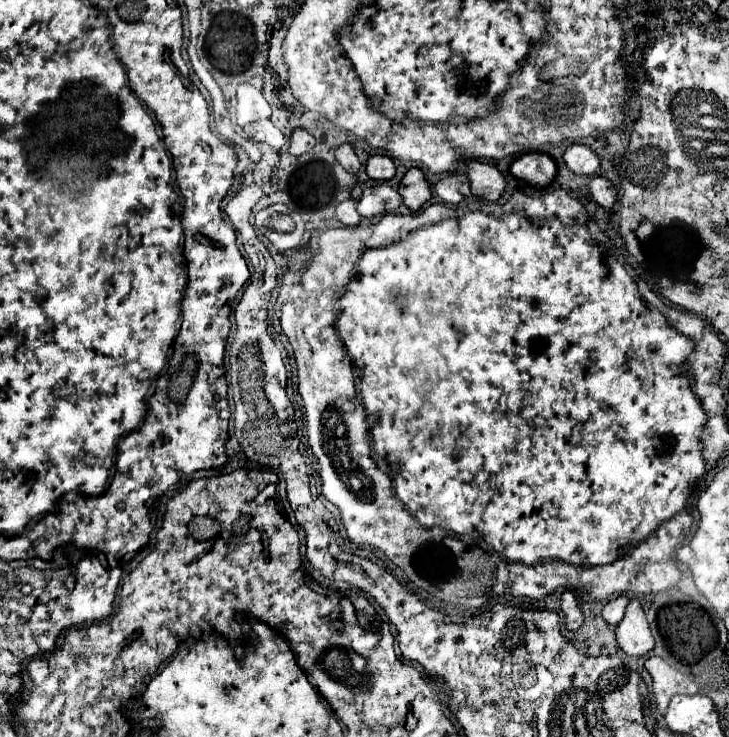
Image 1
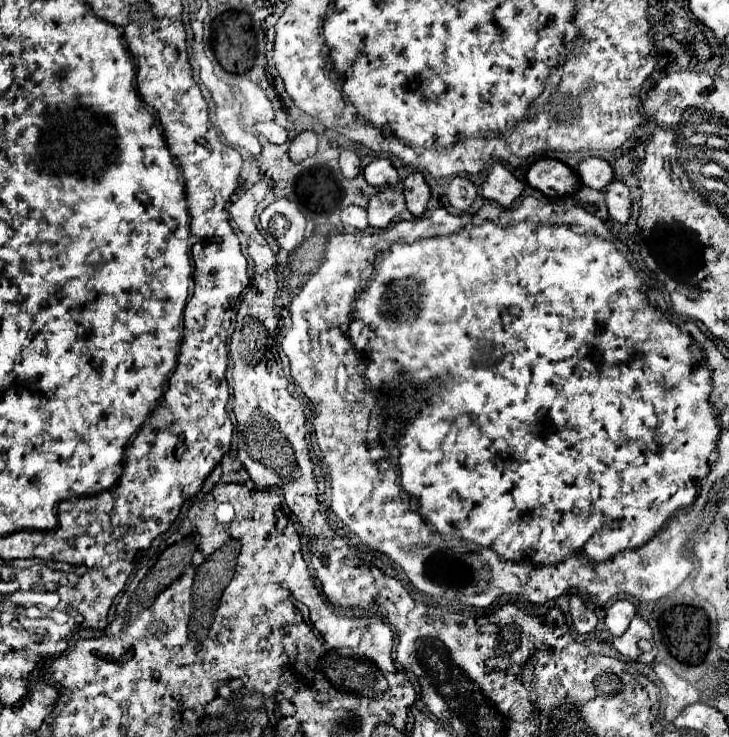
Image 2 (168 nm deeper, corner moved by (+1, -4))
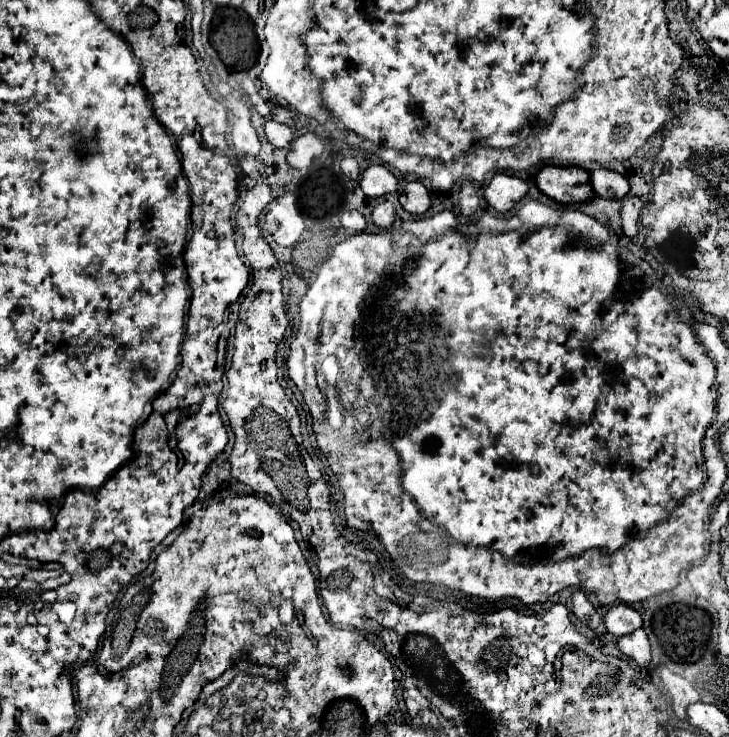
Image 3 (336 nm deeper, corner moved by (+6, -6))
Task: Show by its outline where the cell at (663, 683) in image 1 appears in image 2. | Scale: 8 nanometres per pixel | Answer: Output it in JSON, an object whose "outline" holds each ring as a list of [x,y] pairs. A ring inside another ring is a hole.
{"outline":[[[654,663],[654,673],[658,675],[658,679],[662,681],[662,685],[666,687],[666,693],[668,693],[666,709],[664,709],[666,721],[672,721],[686,705],[692,705],[700,699],[698,691],[688,681],[678,677],[668,665]]]}

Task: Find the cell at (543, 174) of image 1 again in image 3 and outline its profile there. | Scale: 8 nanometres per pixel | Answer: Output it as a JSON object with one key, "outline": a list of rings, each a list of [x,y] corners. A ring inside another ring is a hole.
{"outline":[[[543,167],[537,175],[537,187],[563,205],[583,203],[595,197],[591,175],[581,167]]]}

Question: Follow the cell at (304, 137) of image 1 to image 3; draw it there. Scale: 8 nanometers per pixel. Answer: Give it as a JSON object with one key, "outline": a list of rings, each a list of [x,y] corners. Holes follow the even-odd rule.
{"outline":[[[305,133],[297,137],[287,153],[287,163],[295,169],[309,167],[323,153],[323,139],[315,133]]]}

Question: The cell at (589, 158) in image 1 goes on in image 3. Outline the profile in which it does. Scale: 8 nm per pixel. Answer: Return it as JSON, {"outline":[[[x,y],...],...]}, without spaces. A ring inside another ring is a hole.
{"outline":[[[595,169],[591,171],[591,181],[593,189],[599,197],[603,199],[623,199],[629,193],[629,183],[627,179],[611,169]]]}

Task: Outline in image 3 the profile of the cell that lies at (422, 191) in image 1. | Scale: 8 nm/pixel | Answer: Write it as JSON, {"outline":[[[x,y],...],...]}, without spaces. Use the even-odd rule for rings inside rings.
{"outline":[[[411,181],[403,187],[401,197],[399,197],[401,205],[405,211],[413,213],[413,215],[423,215],[429,207],[431,207],[431,199],[429,193],[425,189],[425,185],[421,181]]]}

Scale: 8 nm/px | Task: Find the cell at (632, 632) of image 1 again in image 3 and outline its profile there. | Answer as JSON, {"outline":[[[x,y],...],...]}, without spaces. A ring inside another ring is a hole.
{"outline":[[[637,629],[635,633],[629,633],[629,635],[623,635],[617,639],[617,645],[619,649],[631,657],[637,665],[641,667],[647,667],[651,663],[651,649],[649,649],[649,639],[647,639],[647,633],[643,629]]]}

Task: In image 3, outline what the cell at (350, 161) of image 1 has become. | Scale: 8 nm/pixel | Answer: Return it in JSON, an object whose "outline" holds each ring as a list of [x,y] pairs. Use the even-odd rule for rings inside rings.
{"outline":[[[345,157],[341,161],[341,171],[349,177],[349,179],[357,179],[359,177],[359,163],[353,157]]]}

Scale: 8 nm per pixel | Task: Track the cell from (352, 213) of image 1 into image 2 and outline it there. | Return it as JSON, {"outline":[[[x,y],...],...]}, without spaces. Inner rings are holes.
{"outline":[[[350,205],[346,209],[342,209],[340,213],[340,219],[346,227],[354,227],[358,231],[364,231],[368,227],[368,221],[366,221],[366,209],[358,207],[358,205]]]}

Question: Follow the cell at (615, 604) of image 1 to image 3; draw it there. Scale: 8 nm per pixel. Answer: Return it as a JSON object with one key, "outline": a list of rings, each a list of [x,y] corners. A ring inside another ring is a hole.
{"outline":[[[613,605],[607,615],[605,615],[605,625],[607,625],[607,631],[611,635],[617,635],[617,637],[623,637],[623,635],[629,635],[633,633],[635,629],[641,627],[641,615],[629,607],[629,605]]]}

